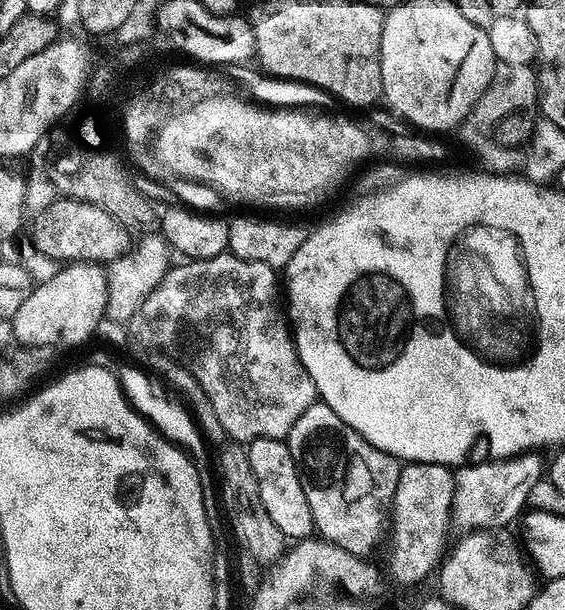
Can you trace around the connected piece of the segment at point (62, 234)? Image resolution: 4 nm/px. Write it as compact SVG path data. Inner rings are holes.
M54 198L34 220L34 248L42 256L60 262L109 262L131 251L132 233L108 210L88 202Z

